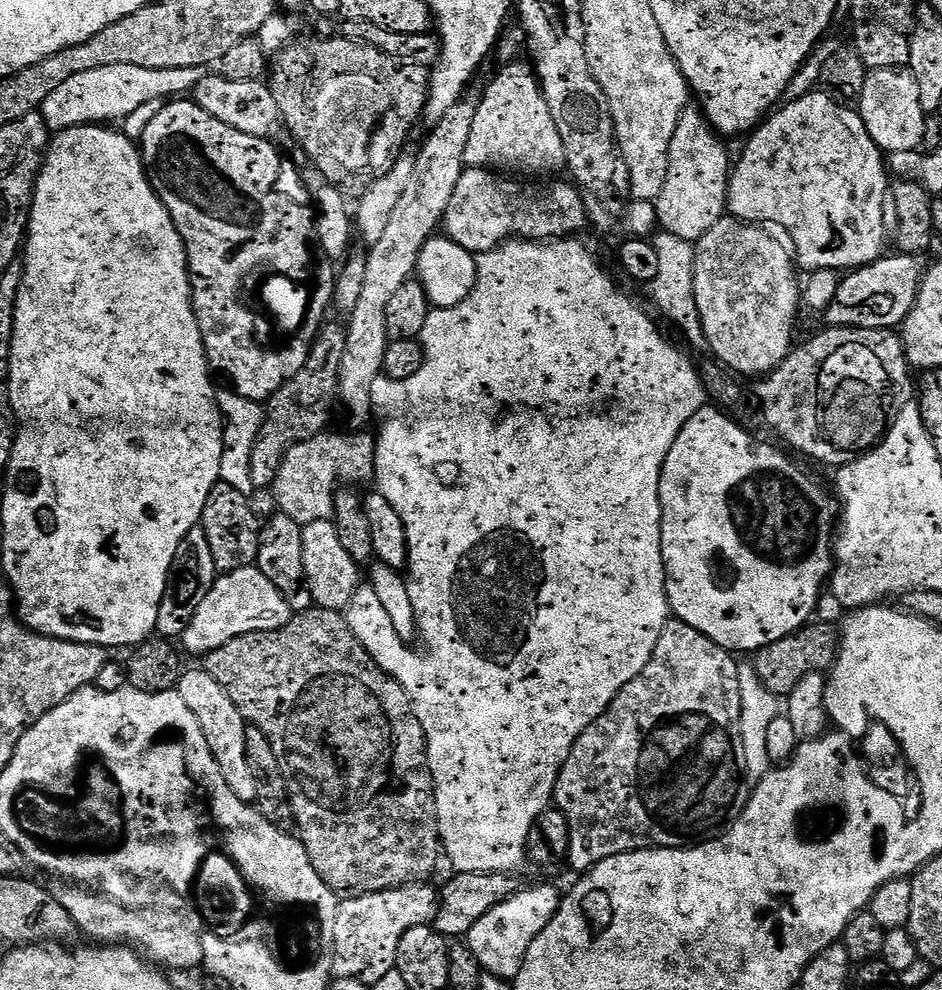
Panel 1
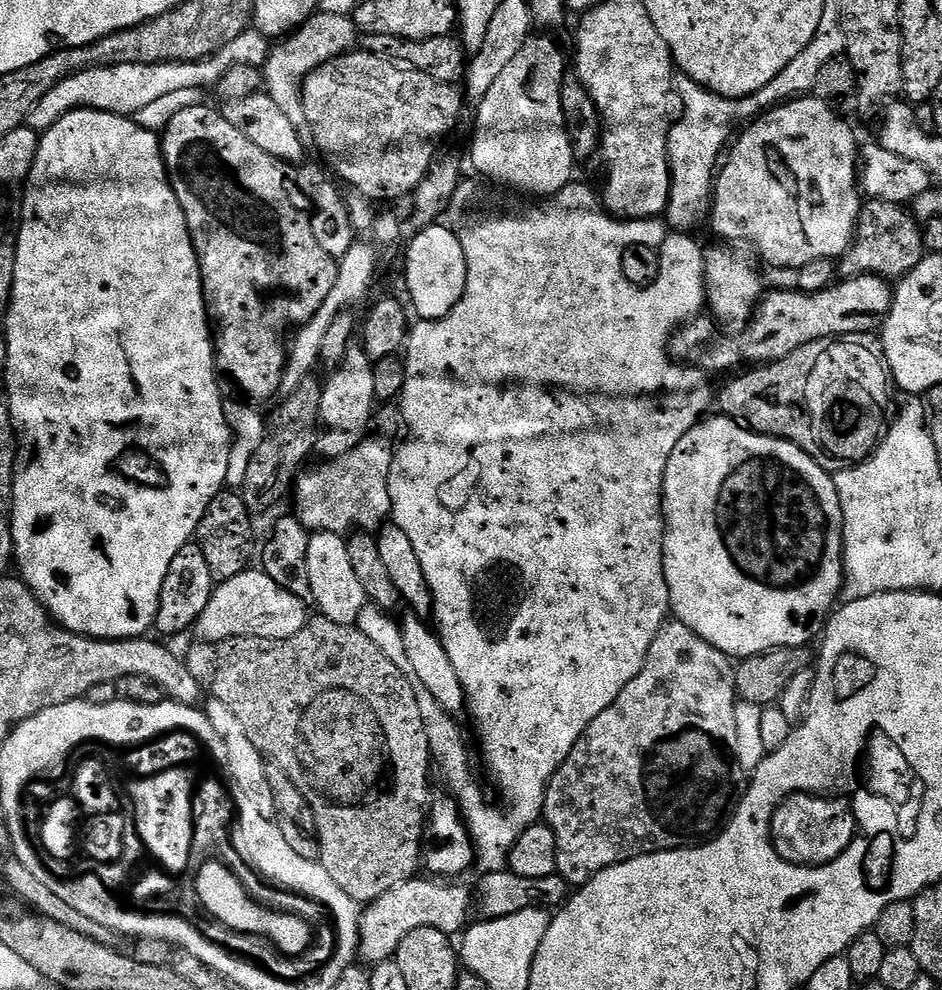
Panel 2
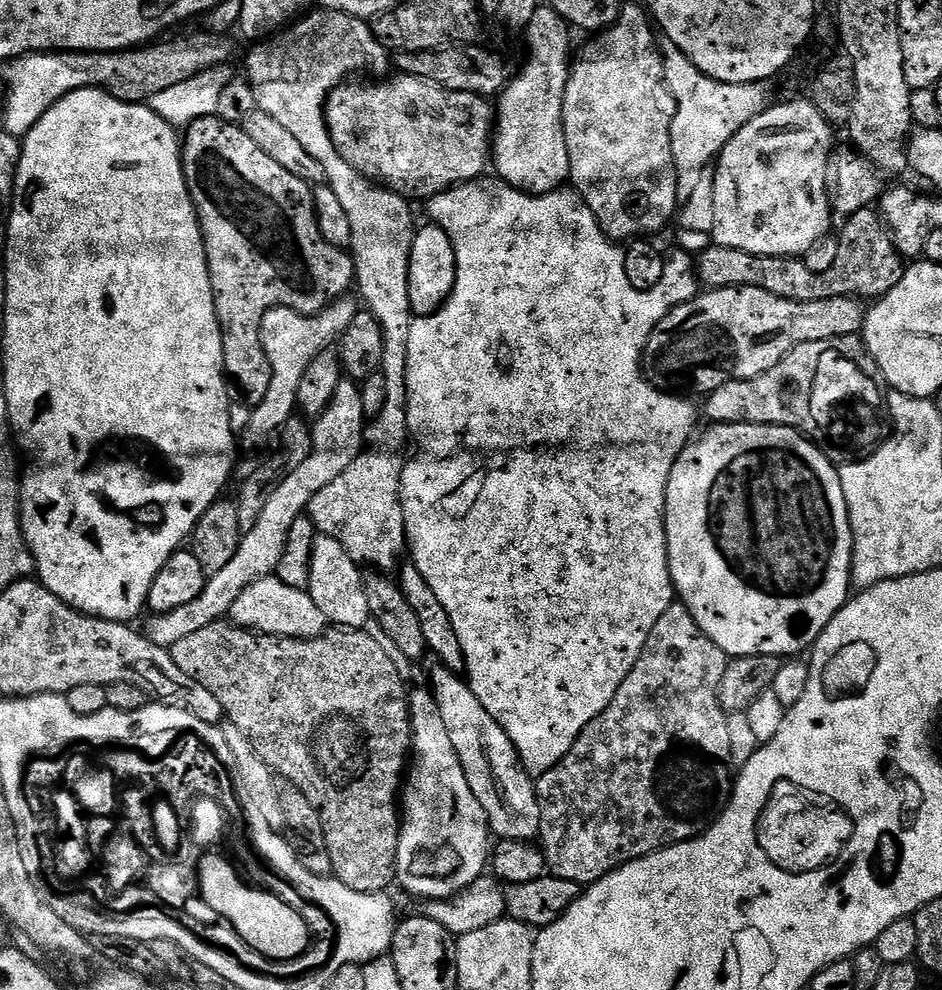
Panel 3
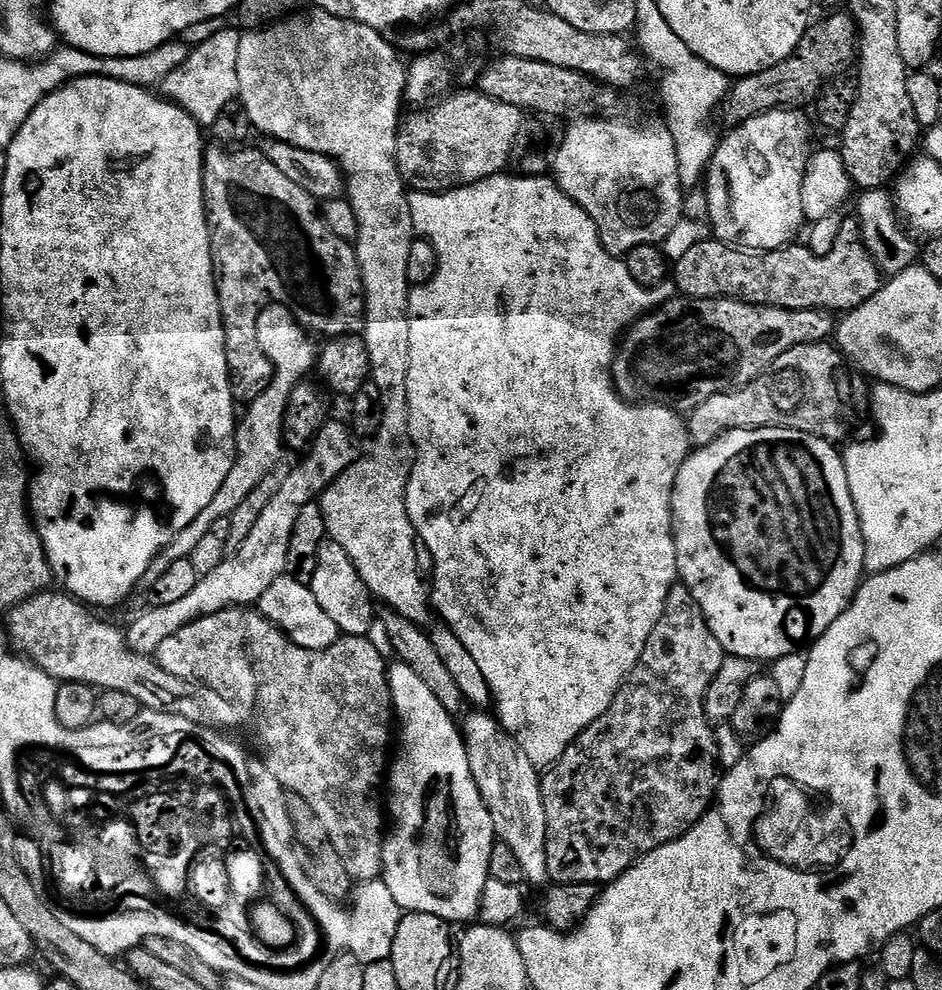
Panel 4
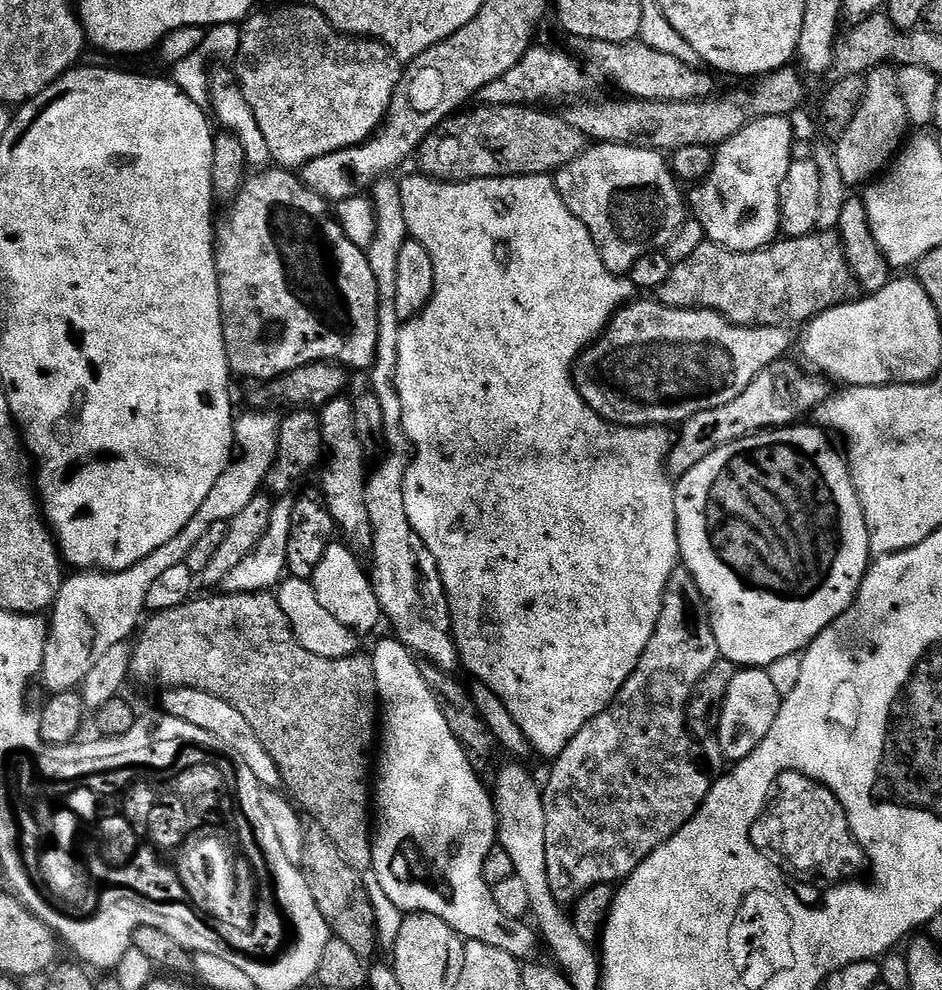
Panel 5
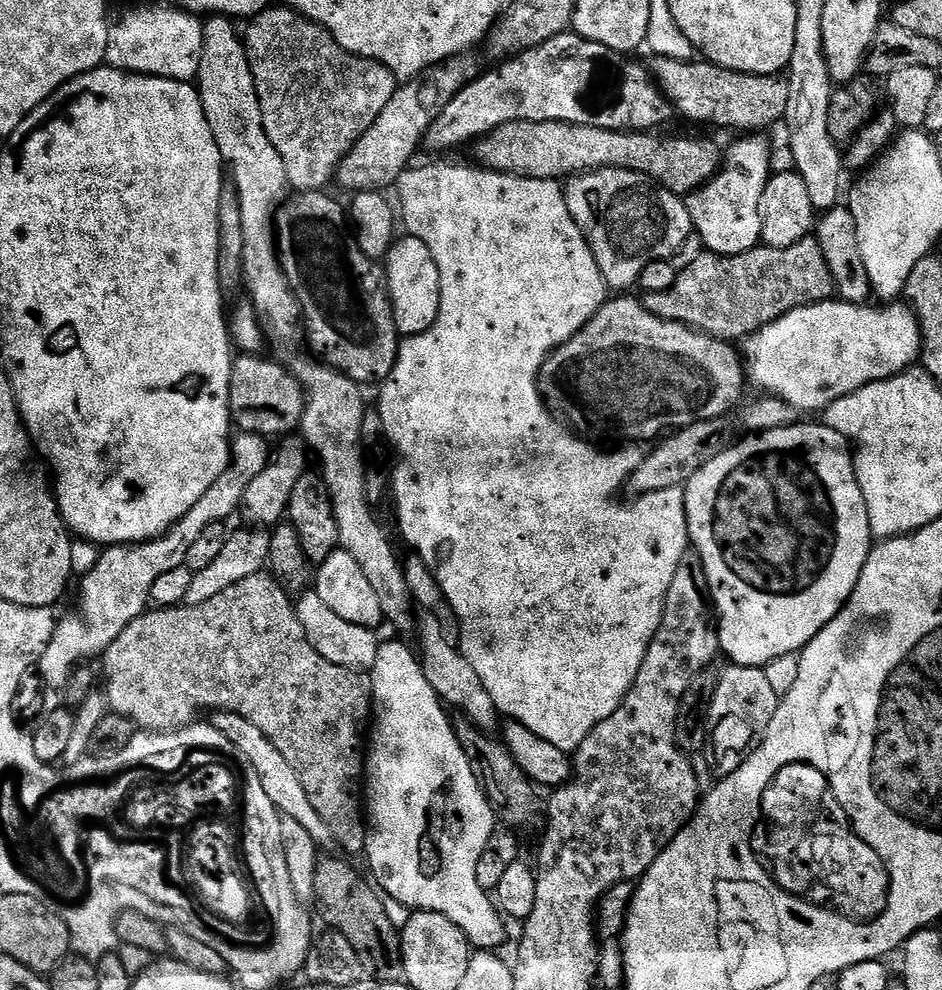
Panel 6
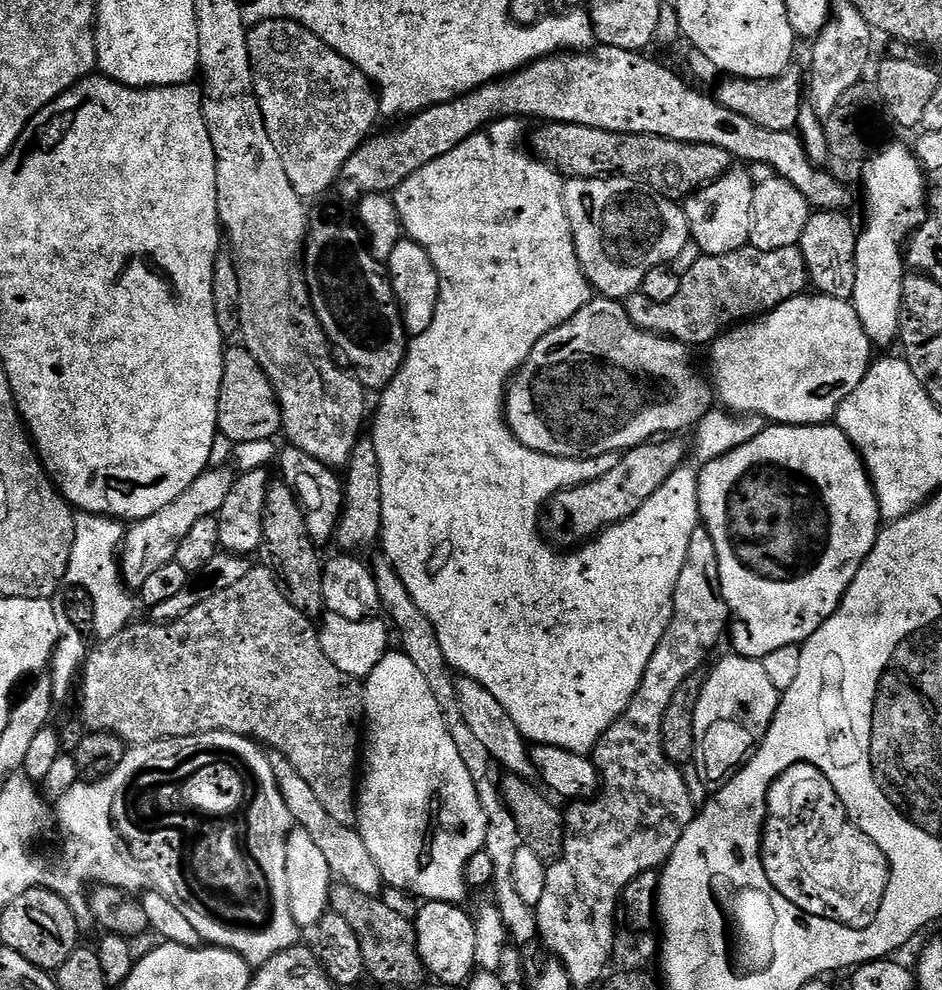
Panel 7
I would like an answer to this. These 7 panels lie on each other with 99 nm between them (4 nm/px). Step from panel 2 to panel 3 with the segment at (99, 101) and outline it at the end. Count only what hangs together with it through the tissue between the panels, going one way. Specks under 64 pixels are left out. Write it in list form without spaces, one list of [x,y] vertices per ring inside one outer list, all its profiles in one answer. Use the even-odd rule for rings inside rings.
[[[196,32],[189,40],[184,36],[178,37],[177,40],[168,39],[164,38],[159,42],[130,48],[123,52],[33,52],[7,61],[3,65],[4,84],[8,87],[8,101],[4,104],[3,131],[9,132],[11,136],[24,137],[34,126],[34,122],[38,122],[38,118],[42,118],[42,114],[46,114],[46,110],[54,106],[54,102],[66,98],[66,94],[74,90],[102,88],[122,102],[143,104],[151,100],[154,94],[159,94],[162,90],[177,85],[178,82],[185,82],[196,74],[227,65],[231,61],[232,44],[224,36],[211,36],[208,32]]]

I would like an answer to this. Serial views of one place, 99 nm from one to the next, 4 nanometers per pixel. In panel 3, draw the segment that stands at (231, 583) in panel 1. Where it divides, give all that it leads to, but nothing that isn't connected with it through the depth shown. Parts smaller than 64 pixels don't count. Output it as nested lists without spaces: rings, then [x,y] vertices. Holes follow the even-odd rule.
[[[273,574],[246,586],[230,611],[230,620],[237,628],[263,632],[266,636],[289,636],[295,640],[314,640],[329,627],[328,620],[318,610],[314,598],[305,589],[286,586]]]

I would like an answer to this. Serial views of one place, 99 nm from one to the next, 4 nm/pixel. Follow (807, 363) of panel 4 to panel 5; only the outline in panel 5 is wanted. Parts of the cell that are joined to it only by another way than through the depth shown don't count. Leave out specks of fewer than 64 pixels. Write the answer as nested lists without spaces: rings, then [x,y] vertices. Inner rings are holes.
[[[785,358],[766,366],[766,370],[762,370],[762,374],[758,374],[758,378],[754,378],[754,382],[750,382],[750,386],[746,386],[746,390],[742,390],[734,402],[726,406],[714,406],[714,410],[702,410],[702,414],[685,420],[679,429],[680,437],[677,438],[672,453],[666,456],[667,471],[679,478],[694,470],[702,458],[714,454],[714,450],[730,442],[738,442],[765,430],[787,428],[803,421],[800,420],[803,416],[811,417],[829,399],[829,381],[805,370],[799,363],[791,364],[790,361],[791,359]]]

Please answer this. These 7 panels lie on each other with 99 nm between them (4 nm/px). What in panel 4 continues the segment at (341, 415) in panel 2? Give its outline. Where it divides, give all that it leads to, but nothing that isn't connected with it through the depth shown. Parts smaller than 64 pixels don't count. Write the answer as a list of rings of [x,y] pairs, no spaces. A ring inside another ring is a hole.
[[[330,418],[318,432],[312,447],[303,453],[300,465],[276,486],[262,510],[261,517],[250,530],[250,535],[240,548],[227,557],[218,569],[201,577],[193,590],[185,598],[173,605],[149,607],[130,626],[125,629],[127,645],[132,652],[143,656],[155,655],[164,638],[189,625],[200,617],[220,613],[224,609],[249,607],[255,605],[259,598],[270,588],[272,582],[285,575],[288,569],[290,535],[294,530],[295,519],[302,507],[319,499],[320,494],[331,486],[343,474],[358,455],[358,449],[352,445],[354,433],[347,423]]]

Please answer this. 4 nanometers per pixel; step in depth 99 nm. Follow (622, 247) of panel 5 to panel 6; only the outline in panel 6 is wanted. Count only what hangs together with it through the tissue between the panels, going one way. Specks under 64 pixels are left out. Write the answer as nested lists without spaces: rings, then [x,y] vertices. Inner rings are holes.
[[[600,168],[597,172],[571,177],[564,188],[564,201],[592,251],[602,278],[612,290],[631,289],[628,287],[631,284],[633,287],[639,281],[642,269],[649,262],[675,257],[675,252],[694,232],[687,203],[642,172],[631,172],[625,168]]]

